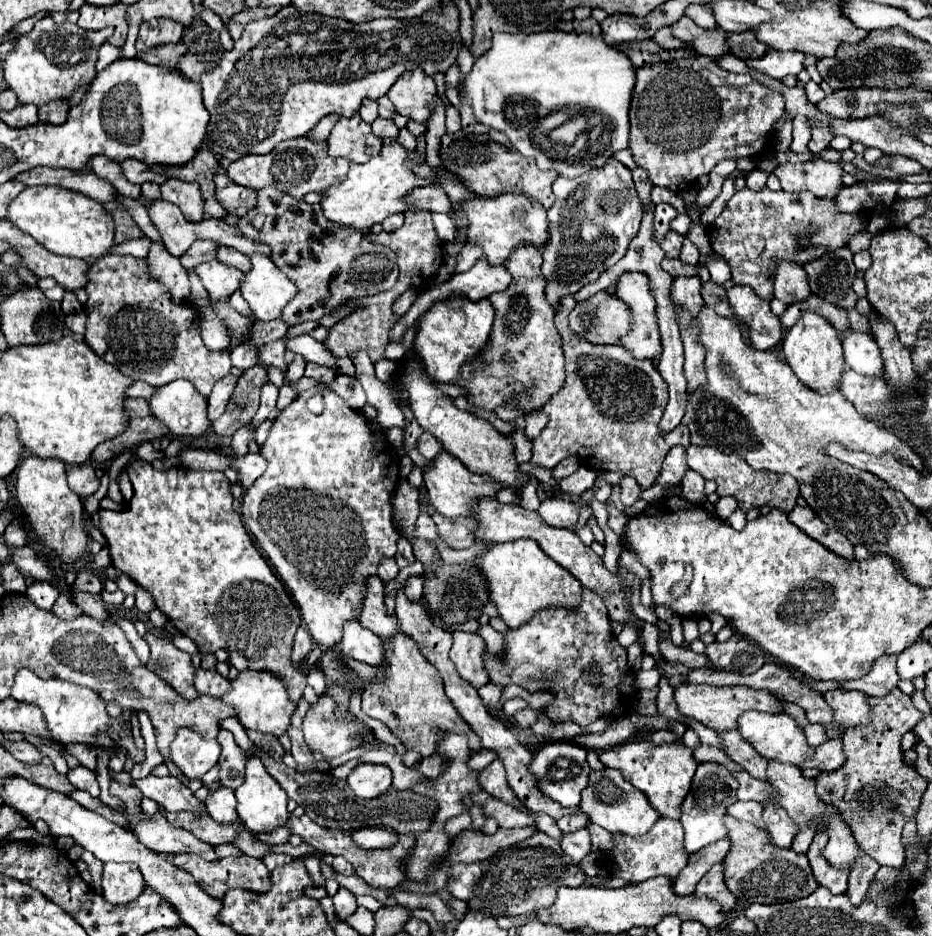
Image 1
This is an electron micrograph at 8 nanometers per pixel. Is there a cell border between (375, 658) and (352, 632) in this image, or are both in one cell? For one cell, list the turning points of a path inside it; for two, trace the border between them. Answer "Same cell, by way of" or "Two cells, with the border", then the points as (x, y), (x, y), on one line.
Same cell, by way of (366, 655)

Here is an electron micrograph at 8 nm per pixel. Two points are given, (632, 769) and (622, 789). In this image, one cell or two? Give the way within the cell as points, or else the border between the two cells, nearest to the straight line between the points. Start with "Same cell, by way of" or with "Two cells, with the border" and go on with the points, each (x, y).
Two cells, with the border (606, 766), (618, 769), (633, 787), (642, 791), (645, 797), (647, 797), (650, 806), (660, 815), (660, 818)

